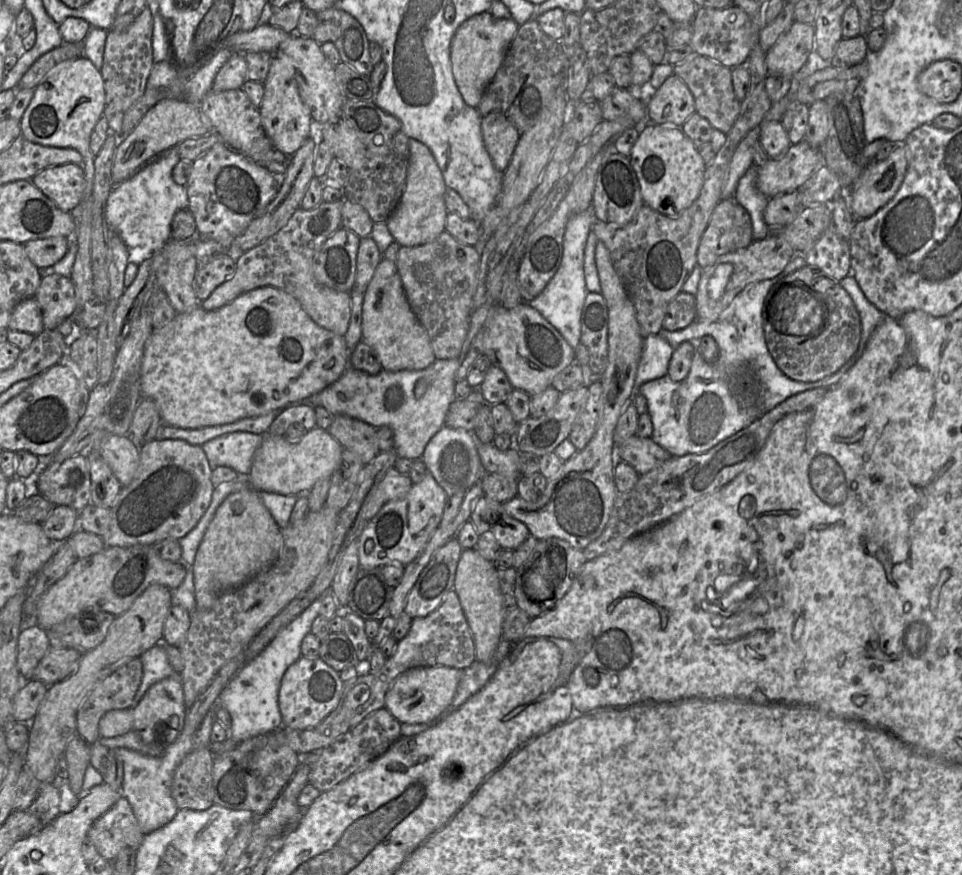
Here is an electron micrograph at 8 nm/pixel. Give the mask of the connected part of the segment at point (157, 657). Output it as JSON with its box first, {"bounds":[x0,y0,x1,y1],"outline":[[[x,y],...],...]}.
{"bounds":[130,643,181,708],"outline":[[[161,643],[145,651],[140,656],[140,660],[143,666],[142,682],[130,708],[137,706],[144,694],[153,684],[171,676],[179,677],[179,675],[181,675],[177,674],[172,668],[166,650]]]}

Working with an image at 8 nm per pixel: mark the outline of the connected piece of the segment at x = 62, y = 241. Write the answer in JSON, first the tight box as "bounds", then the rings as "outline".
{"bounds":[24,236,69,270],"outline":[[[64,236],[30,240],[24,244],[29,259],[41,270],[48,269],[67,253],[69,238]]]}

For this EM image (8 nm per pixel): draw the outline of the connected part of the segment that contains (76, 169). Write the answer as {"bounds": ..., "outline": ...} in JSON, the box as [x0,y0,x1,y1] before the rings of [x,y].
{"bounds":[30,163,86,212],"outline":[[[74,163],[45,168],[30,181],[66,212],[82,201],[86,186],[84,168]]]}

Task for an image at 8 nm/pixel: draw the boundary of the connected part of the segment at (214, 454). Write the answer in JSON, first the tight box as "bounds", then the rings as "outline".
{"bounds":[201,432,263,477],"outline":[[[233,432],[209,440],[201,447],[211,470],[226,466],[233,469],[240,477],[247,477],[253,455],[262,439],[263,435]]]}

